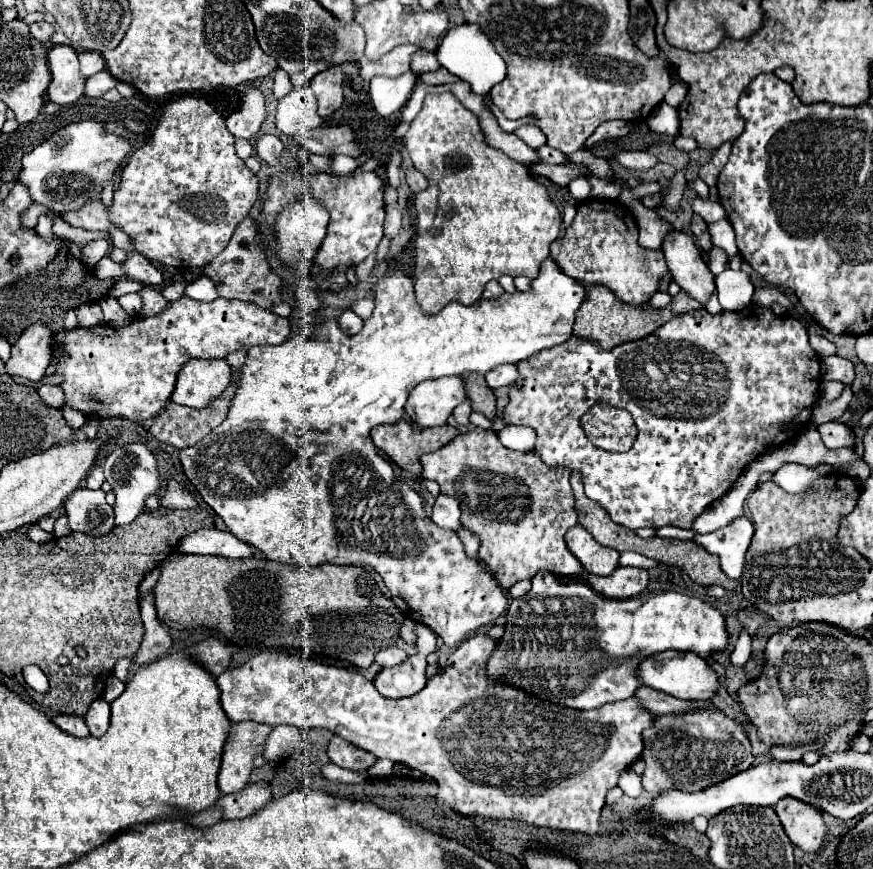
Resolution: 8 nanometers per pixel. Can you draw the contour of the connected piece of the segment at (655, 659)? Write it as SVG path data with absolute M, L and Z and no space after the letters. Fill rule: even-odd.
M666 650L662 654L654 654L646 660L642 660L642 664L636 670L636 676L640 680L642 686L648 686L652 690L670 694L674 698L680 700L710 700L716 690L718 690L718 676L716 672L710 668L710 664L702 658L698 658L698 654L694 652L678 652L678 650Z

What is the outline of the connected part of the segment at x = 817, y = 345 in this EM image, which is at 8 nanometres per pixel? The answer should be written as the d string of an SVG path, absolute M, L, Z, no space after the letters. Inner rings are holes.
M810 336L810 344L812 344L812 348L814 348L822 358L836 354L836 346L834 346L830 340L822 338L822 336Z

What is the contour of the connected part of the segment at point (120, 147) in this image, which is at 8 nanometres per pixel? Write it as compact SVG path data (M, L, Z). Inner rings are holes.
M96 120L74 122L28 152L16 180L28 188L32 202L46 206L54 216L62 216L102 198L104 186L114 180L130 150L132 144L122 136L104 132L104 124Z

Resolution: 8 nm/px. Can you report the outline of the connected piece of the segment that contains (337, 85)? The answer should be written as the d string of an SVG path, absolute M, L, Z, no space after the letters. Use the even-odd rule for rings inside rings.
M342 64L342 66L330 66L328 70L324 70L322 74L316 74L310 80L310 88L318 100L318 114L322 118L330 116L334 110L338 110L342 106L342 84L346 76L354 78L356 68Z

